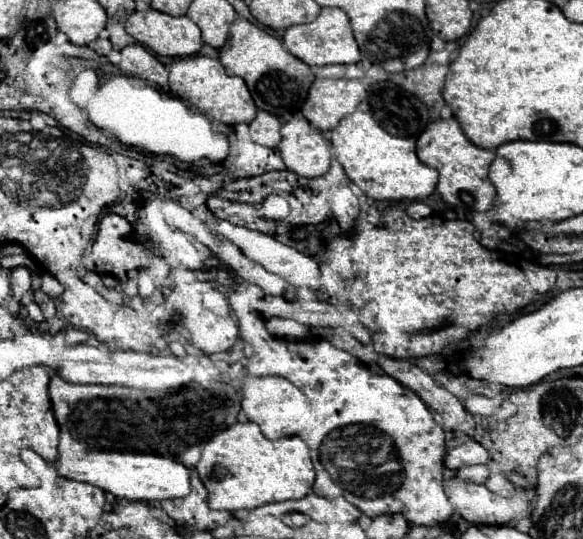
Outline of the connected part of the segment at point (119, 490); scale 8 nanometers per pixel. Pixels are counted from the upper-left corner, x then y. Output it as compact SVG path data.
M61 431L61 441L57 449L57 459L51 463L61 477L69 477L73 481L85 481L89 485L97 485L119 499L135 499L135 501L163 501L173 497L185 497L189 489L189 469L175 463L169 457L149 455L149 453L119 453L119 451L93 451L85 455L77 455L71 449L71 437Z

